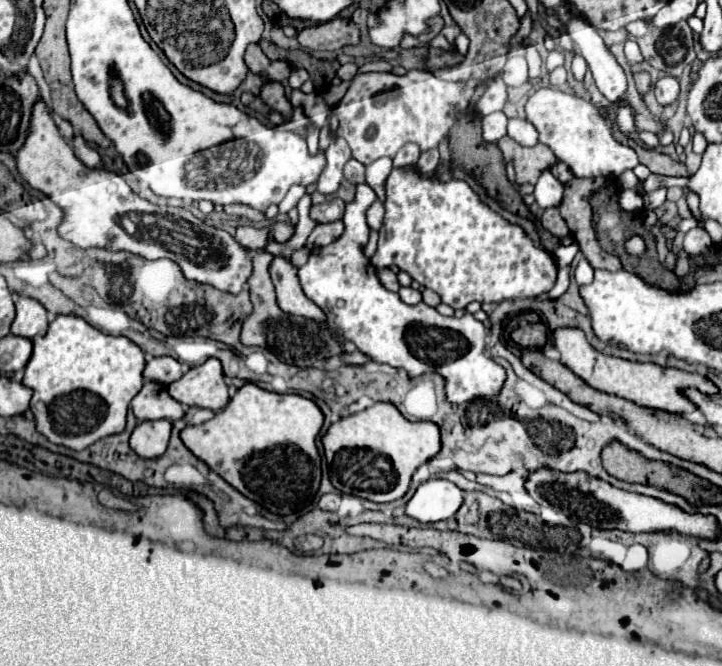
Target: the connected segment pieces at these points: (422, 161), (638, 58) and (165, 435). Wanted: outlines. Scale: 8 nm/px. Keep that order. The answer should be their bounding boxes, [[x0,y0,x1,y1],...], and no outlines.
[[415,149,439,175],[625,41,645,65],[131,421,171,459]]

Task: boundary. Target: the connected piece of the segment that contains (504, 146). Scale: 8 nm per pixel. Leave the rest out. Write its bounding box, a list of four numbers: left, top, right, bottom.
[497,137,557,185]

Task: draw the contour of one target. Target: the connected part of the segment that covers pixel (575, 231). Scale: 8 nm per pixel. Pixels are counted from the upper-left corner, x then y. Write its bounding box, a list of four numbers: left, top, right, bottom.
[559,179,601,261]

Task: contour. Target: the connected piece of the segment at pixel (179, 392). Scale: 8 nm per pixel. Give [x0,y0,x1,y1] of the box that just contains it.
[169,359,229,413]

